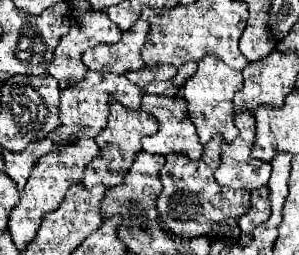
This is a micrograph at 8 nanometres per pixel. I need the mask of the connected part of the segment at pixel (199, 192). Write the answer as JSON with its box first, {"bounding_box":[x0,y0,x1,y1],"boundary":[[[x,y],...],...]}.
{"bounding_box":[158,137,250,237],"boundary":[[[214,137],[198,161],[188,159],[182,153],[170,153],[160,171],[162,193],[158,197],[158,213],[164,221],[164,227],[182,237],[206,235],[212,229],[212,223],[218,223],[228,217],[240,217],[250,209],[250,193],[240,189],[226,189],[216,183],[214,173],[220,164],[220,137]]]}

